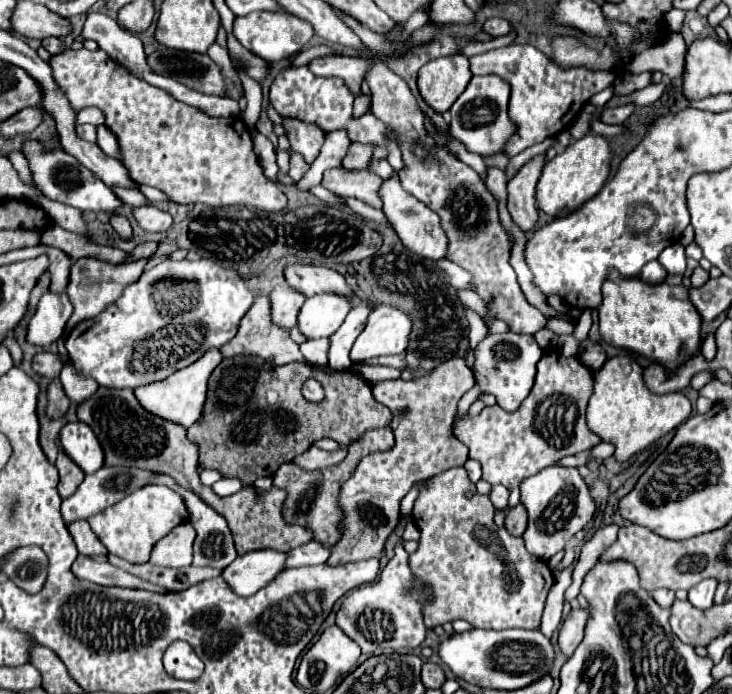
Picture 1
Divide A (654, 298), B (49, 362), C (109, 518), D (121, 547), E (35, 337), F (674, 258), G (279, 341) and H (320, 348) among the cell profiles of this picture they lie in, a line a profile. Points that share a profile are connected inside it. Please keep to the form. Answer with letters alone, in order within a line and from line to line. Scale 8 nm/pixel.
A
B
C D
E
F
G
H

